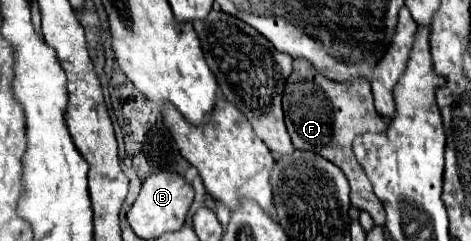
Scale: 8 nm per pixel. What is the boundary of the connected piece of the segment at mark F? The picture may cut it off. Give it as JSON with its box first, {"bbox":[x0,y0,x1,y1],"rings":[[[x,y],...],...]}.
{"bbox":[283,59,387,225],"rings":[[[295,59],[293,73],[285,83],[283,93],[283,111],[285,125],[291,135],[295,149],[299,151],[315,151],[317,155],[335,163],[347,177],[351,185],[351,205],[359,211],[367,211],[375,225],[385,225],[385,211],[381,201],[375,197],[371,181],[353,153],[353,139],[363,133],[381,133],[387,131],[387,123],[377,113],[373,103],[373,93],[369,81],[363,77],[353,77],[351,83],[335,83],[319,75],[313,65],[305,59]]]}

